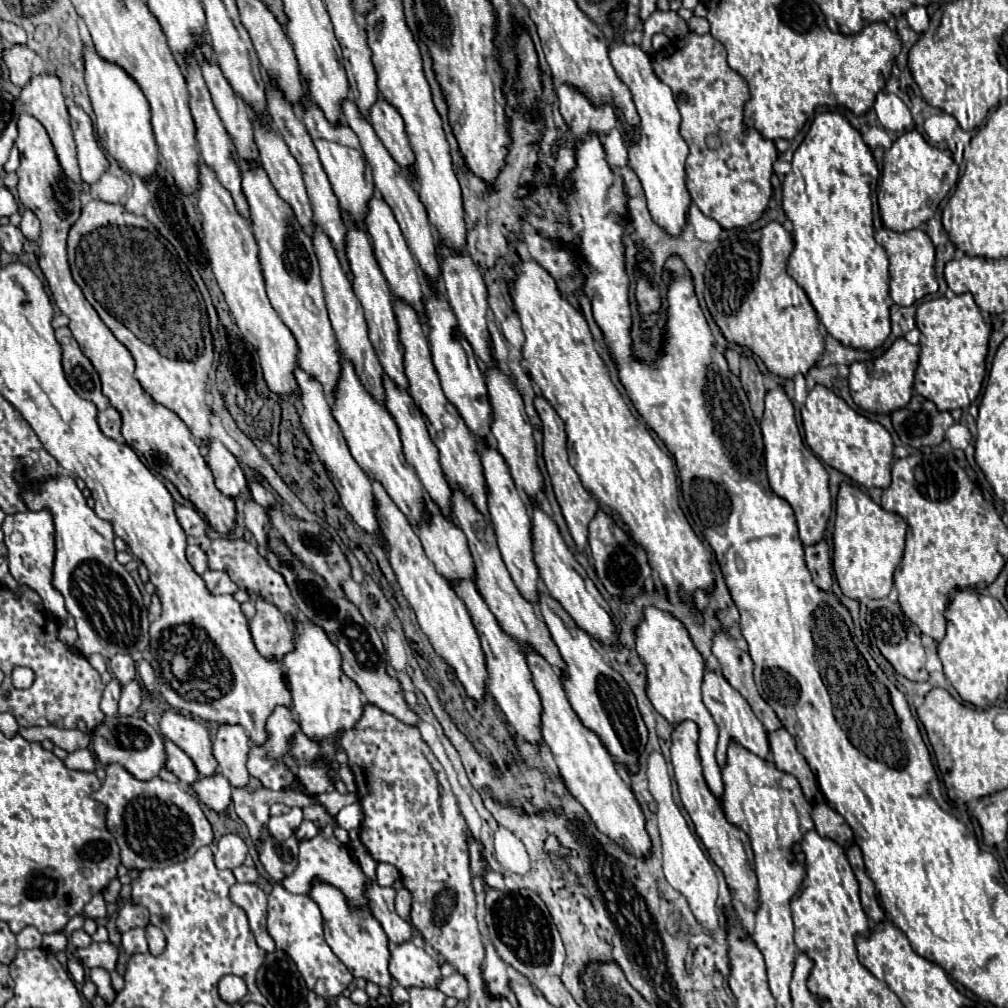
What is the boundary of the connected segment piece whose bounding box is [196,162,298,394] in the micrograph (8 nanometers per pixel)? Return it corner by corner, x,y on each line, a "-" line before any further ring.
198,164
198,190
196,190
196,208
202,214
202,234
204,244
210,254
210,266
214,270
214,276
218,280
220,290
224,292
226,304
230,312
236,318
236,324
244,338
256,348
264,380
268,382
268,388
278,394
290,394
294,392
294,376
292,370
296,368
296,340
288,326
280,320
278,312
270,306
270,300
264,290
264,276
258,262
256,252
256,240
252,234
250,224
236,212
232,196
228,196
228,190
216,180
216,172
208,168
208,164

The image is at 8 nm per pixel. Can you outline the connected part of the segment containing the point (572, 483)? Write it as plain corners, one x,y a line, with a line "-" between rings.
536,398
534,400
536,412
540,414
542,420
542,434
543,434
543,458
546,464
550,480
552,480
552,488
556,494
556,500
562,508
562,514
566,518
568,530
576,542
578,552
584,552
588,546
588,524
592,520
592,516
596,516
598,512
598,504
596,500
584,490
584,486
580,484
580,478
576,474
576,470
570,466
568,462
568,454
566,454
566,432
564,432
564,422
560,420
560,416
554,412
554,408
544,400
544,398

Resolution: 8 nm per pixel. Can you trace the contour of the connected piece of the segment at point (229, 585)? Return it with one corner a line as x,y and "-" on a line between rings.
206,570
202,578
206,580
206,586
212,594
234,594
234,592
238,592
238,586
230,580
230,576
226,572

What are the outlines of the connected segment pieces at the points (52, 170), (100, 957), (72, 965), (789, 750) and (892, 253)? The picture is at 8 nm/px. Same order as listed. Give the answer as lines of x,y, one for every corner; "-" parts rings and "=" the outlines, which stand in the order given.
26,112
20,114
18,132
20,134
16,138
16,148
20,150
22,160
16,170
20,178
17,190
22,206
32,210
42,224
42,232
38,238
40,268
48,280
56,306
70,318
68,328
72,330
72,336
80,344
80,350
84,352
84,356
96,368
102,380
104,396
108,396
110,404
122,416
122,436
126,444
136,450
136,454
142,458
142,462
148,468
152,468
162,478
170,480
186,500
190,500
200,512
204,512
206,520
214,530
228,534
236,518
234,500
224,496
216,488
214,476
212,472
208,472
208,464
202,458
198,444
192,440
188,426
178,418
178,414
164,408
162,404
156,404
152,396
148,396
148,392
140,388
140,382
134,378
132,354
128,352
128,348
124,348
124,344
120,344
112,336
112,332
108,332
108,326
100,320
100,316
96,316
96,310
84,298
82,288
72,280
68,252
66,252
66,238
68,238
68,228
80,218
80,212
82,212
80,184
76,184
70,176
64,176
48,132
34,116
=
108,940
102,944
92,942
88,948
84,948
84,966
88,968
104,968
108,970
110,978
112,978
112,986
118,992
122,988
122,976
116,972
116,960
118,960
118,948
=
69,959
67,970
74,981
84,982
84,969
79,960
=
780,728
776,732
770,734
770,748
772,748
772,760
776,764
776,768
780,768
782,772
788,772
792,776
798,778
804,796
810,802
820,800
820,788
816,784
816,776
810,770
808,762
804,760
804,756
796,750
796,742
794,738
788,734
788,730
=
882,228
876,232
876,242
884,246
890,260
890,298
894,304
912,306
926,294
934,294
938,290
934,272
934,244
920,228
908,232
892,232

